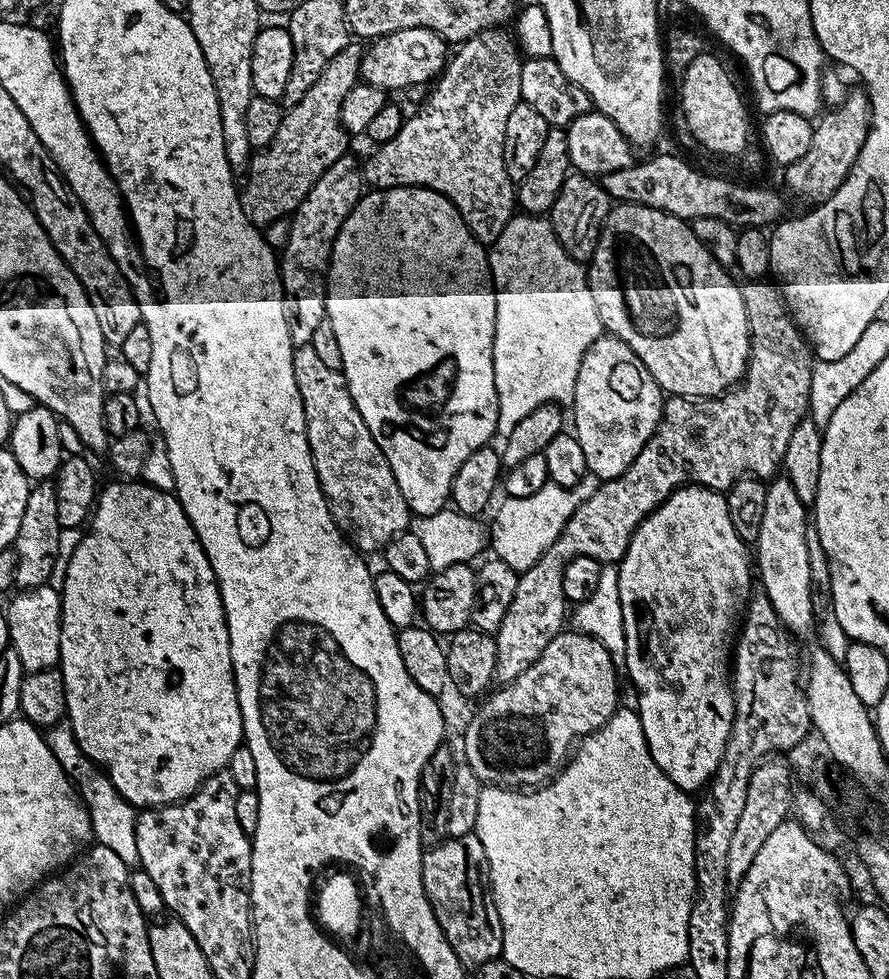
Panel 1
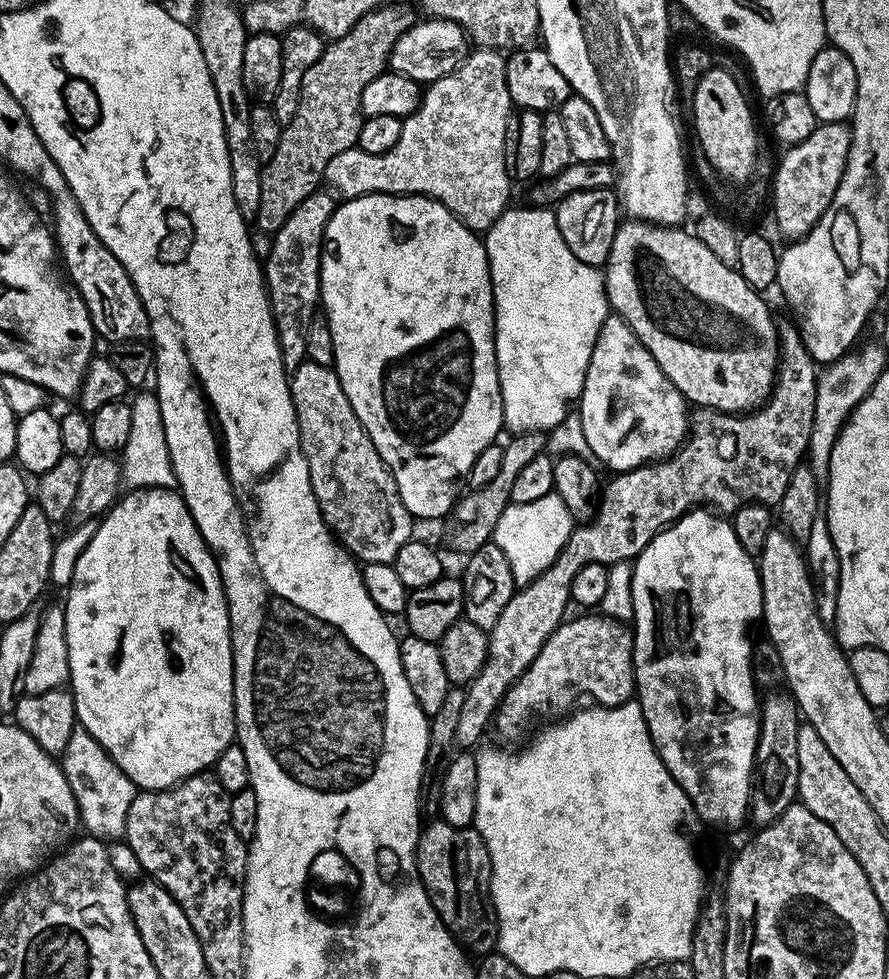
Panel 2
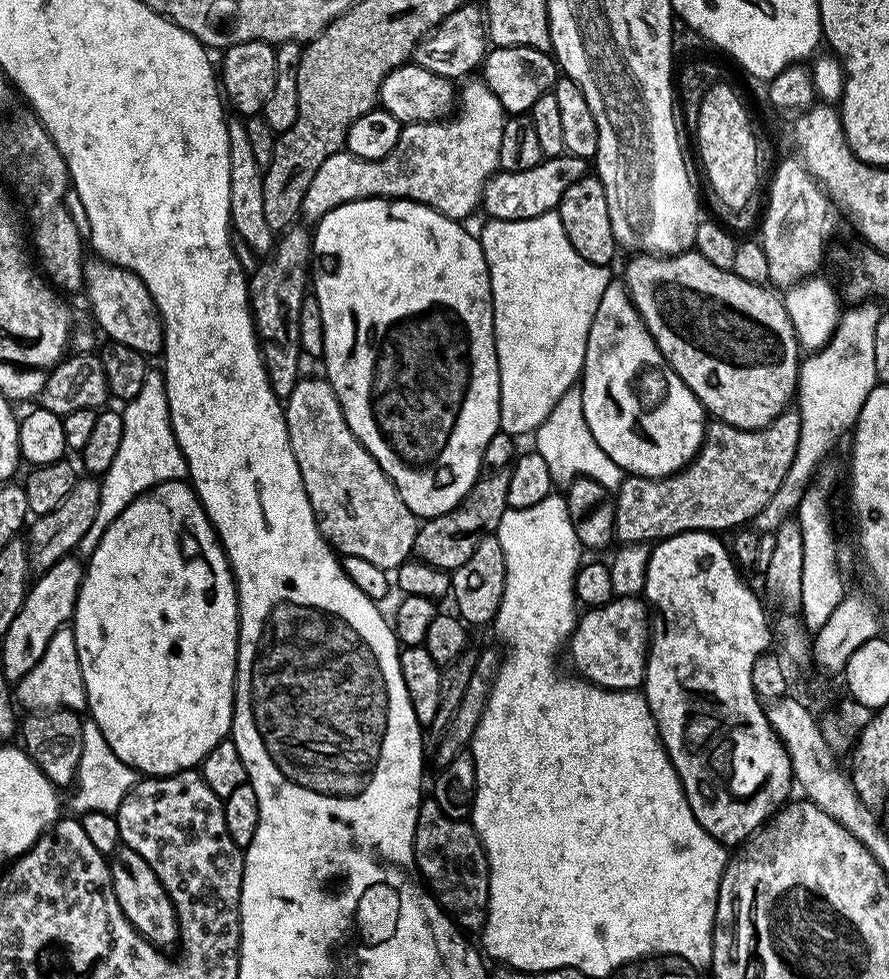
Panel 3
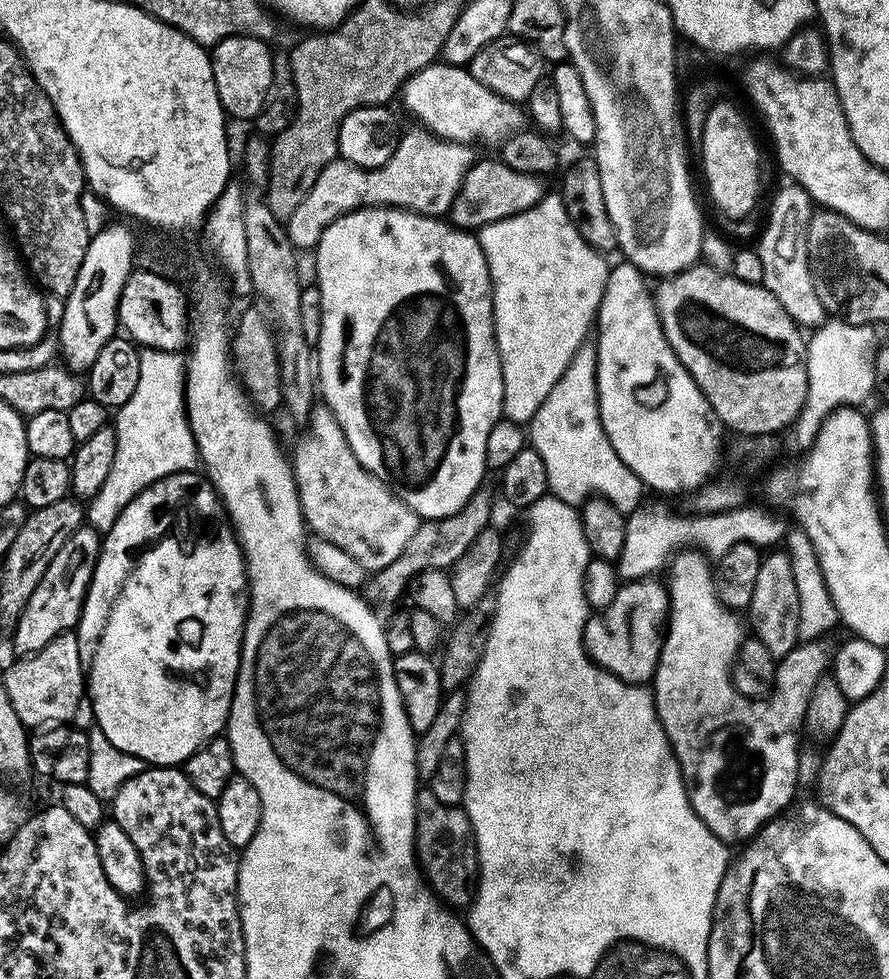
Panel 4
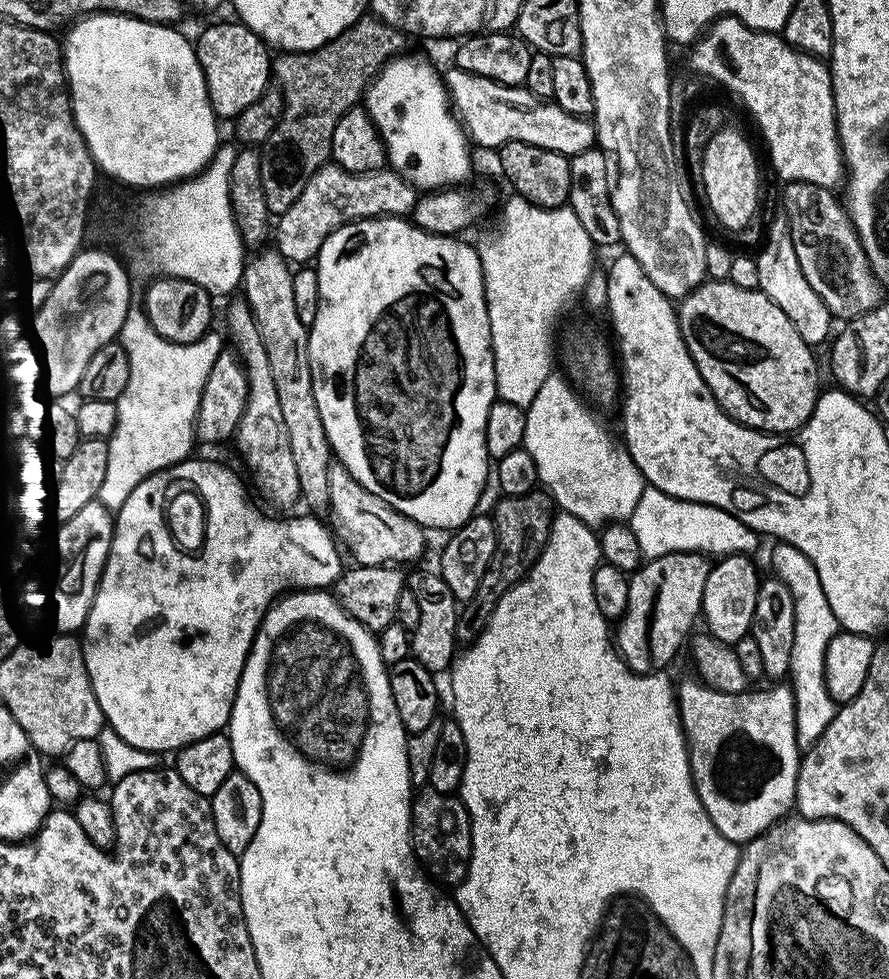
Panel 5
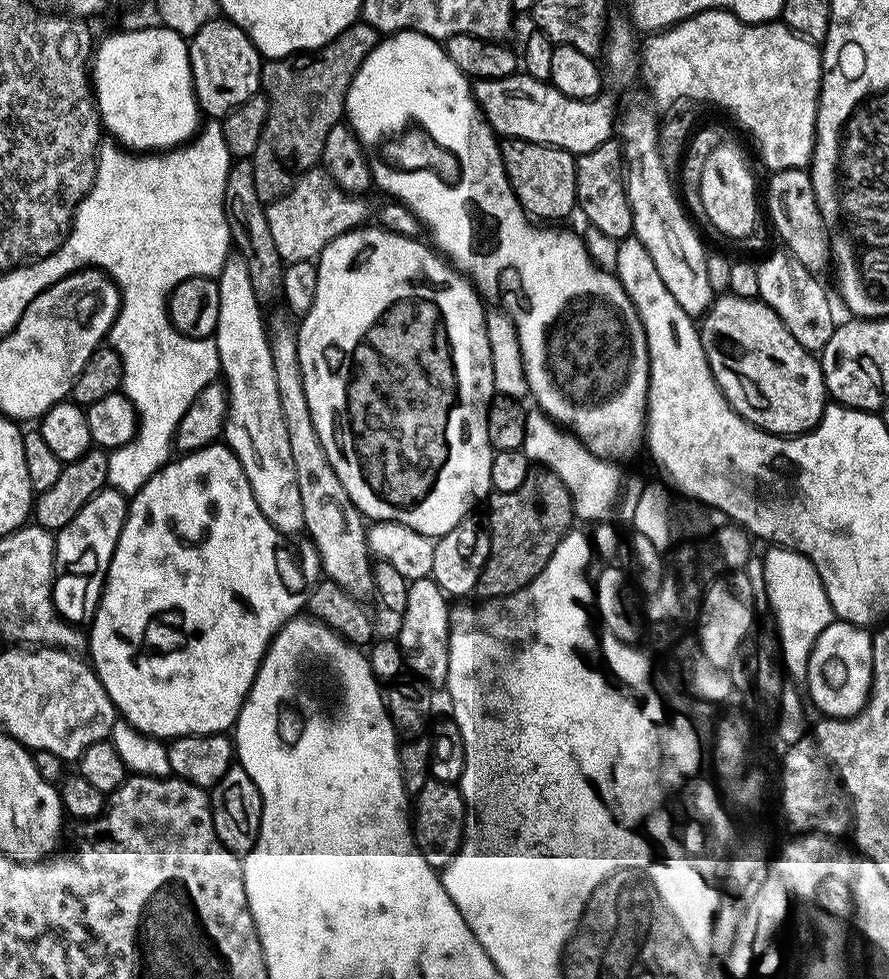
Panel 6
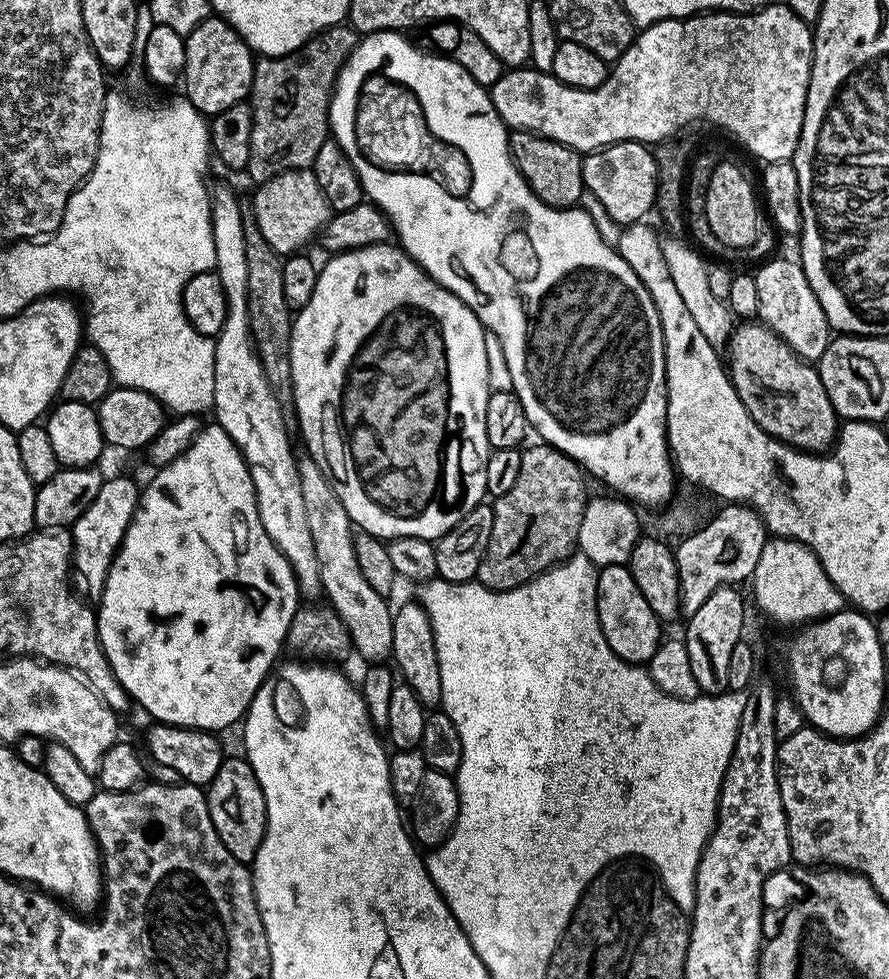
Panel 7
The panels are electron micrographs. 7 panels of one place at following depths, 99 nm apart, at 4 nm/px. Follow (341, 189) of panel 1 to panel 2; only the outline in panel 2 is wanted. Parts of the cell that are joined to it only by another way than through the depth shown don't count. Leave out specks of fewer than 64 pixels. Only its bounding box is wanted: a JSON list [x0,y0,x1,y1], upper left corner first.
[262,190,337,374]

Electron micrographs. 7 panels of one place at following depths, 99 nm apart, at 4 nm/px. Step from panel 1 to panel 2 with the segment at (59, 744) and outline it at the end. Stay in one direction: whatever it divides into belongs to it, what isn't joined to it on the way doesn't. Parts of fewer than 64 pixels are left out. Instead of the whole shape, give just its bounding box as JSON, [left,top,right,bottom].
[58,726,138,842]

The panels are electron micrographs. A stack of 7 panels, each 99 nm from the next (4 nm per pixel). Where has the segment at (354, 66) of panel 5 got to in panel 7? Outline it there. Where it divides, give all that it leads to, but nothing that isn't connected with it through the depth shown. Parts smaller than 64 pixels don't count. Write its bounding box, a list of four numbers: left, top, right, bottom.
[246,22,358,182]

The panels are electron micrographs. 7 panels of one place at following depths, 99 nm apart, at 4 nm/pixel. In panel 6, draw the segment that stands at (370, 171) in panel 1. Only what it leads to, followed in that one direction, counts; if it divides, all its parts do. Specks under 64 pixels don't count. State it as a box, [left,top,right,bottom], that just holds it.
[266,170,368,264]

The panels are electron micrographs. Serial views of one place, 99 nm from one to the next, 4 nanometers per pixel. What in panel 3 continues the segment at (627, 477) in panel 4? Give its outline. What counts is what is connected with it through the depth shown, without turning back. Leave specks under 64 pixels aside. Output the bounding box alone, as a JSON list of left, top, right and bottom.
[534,386,625,491]

